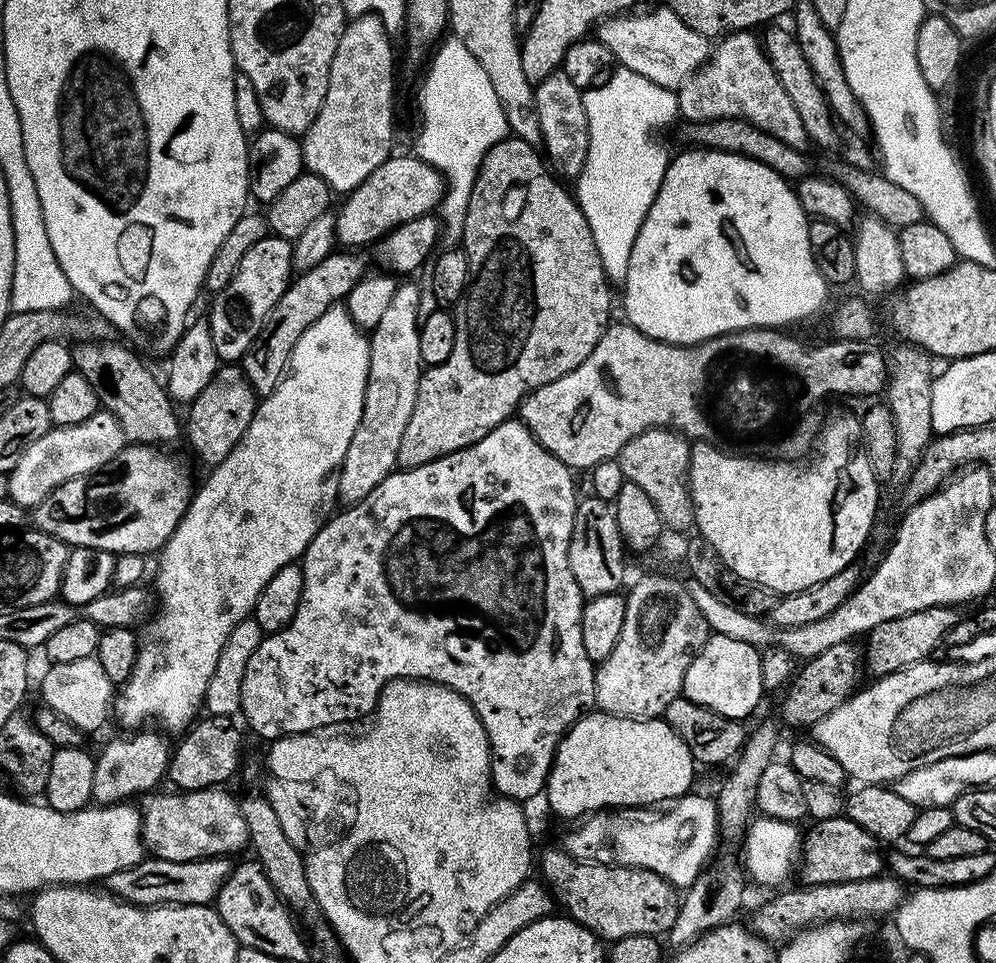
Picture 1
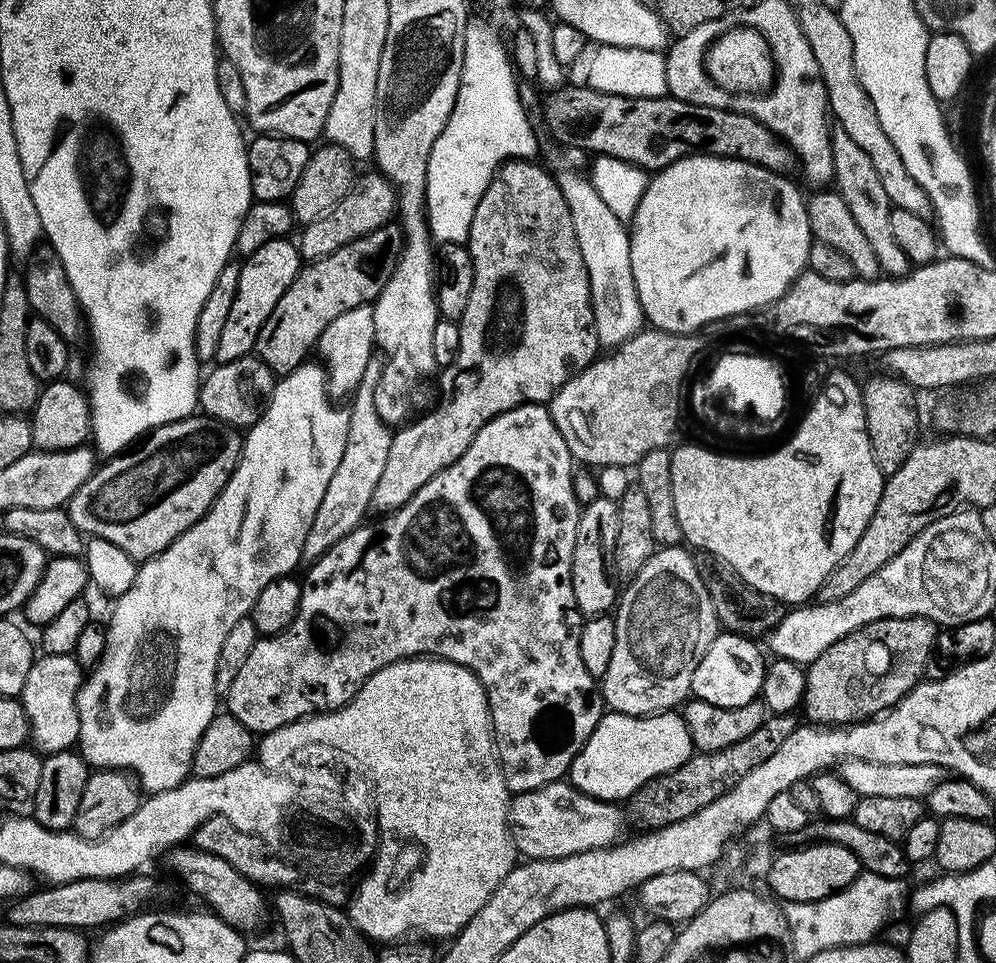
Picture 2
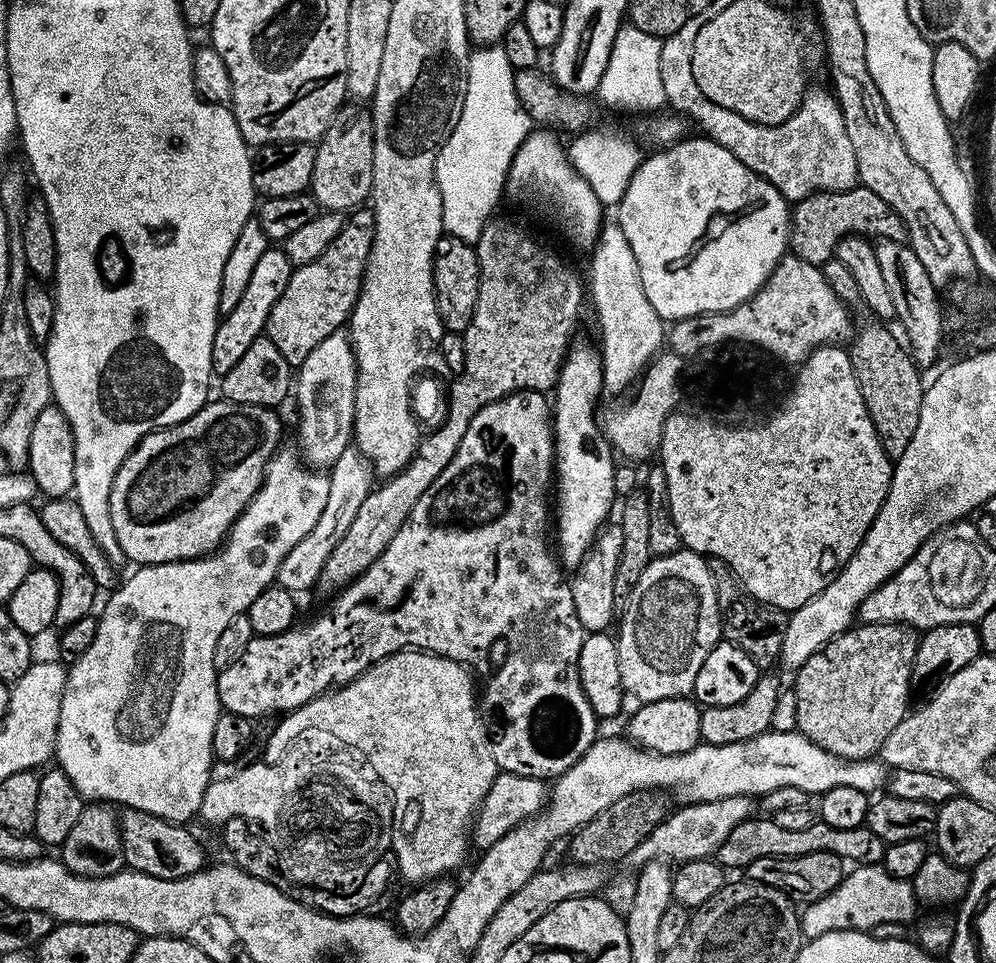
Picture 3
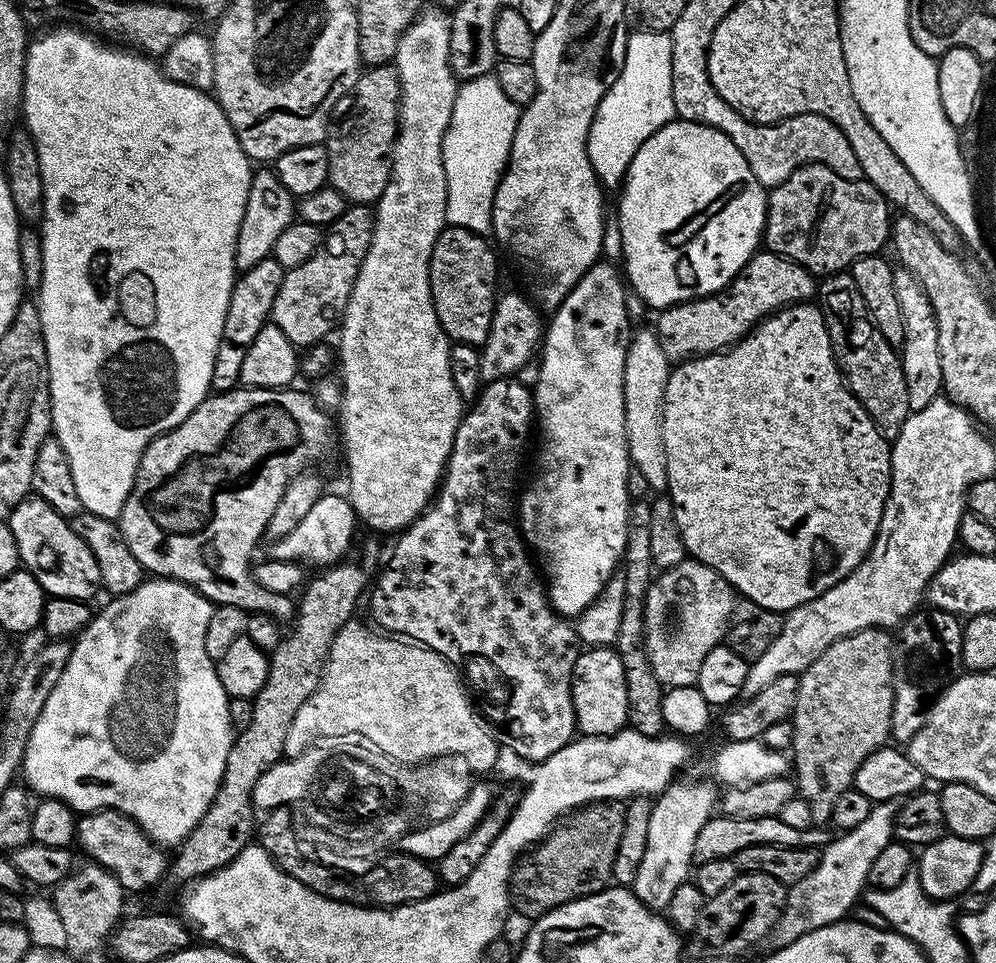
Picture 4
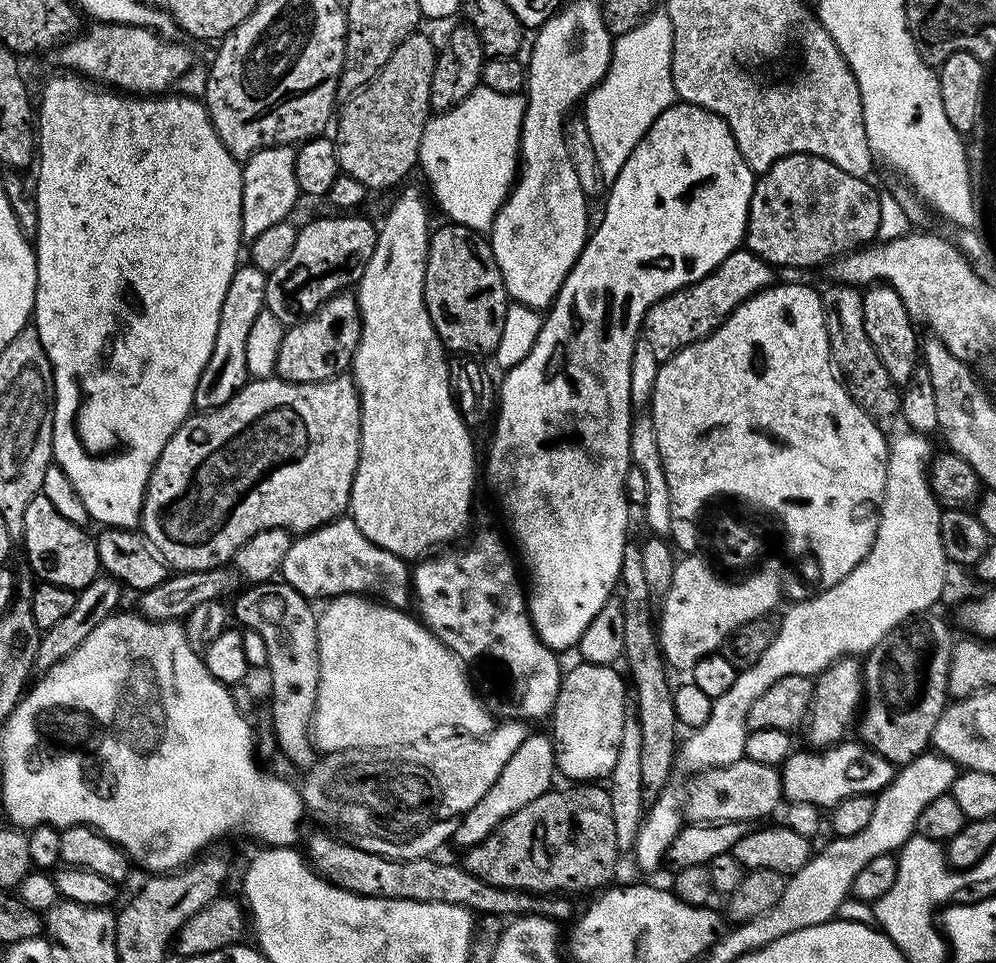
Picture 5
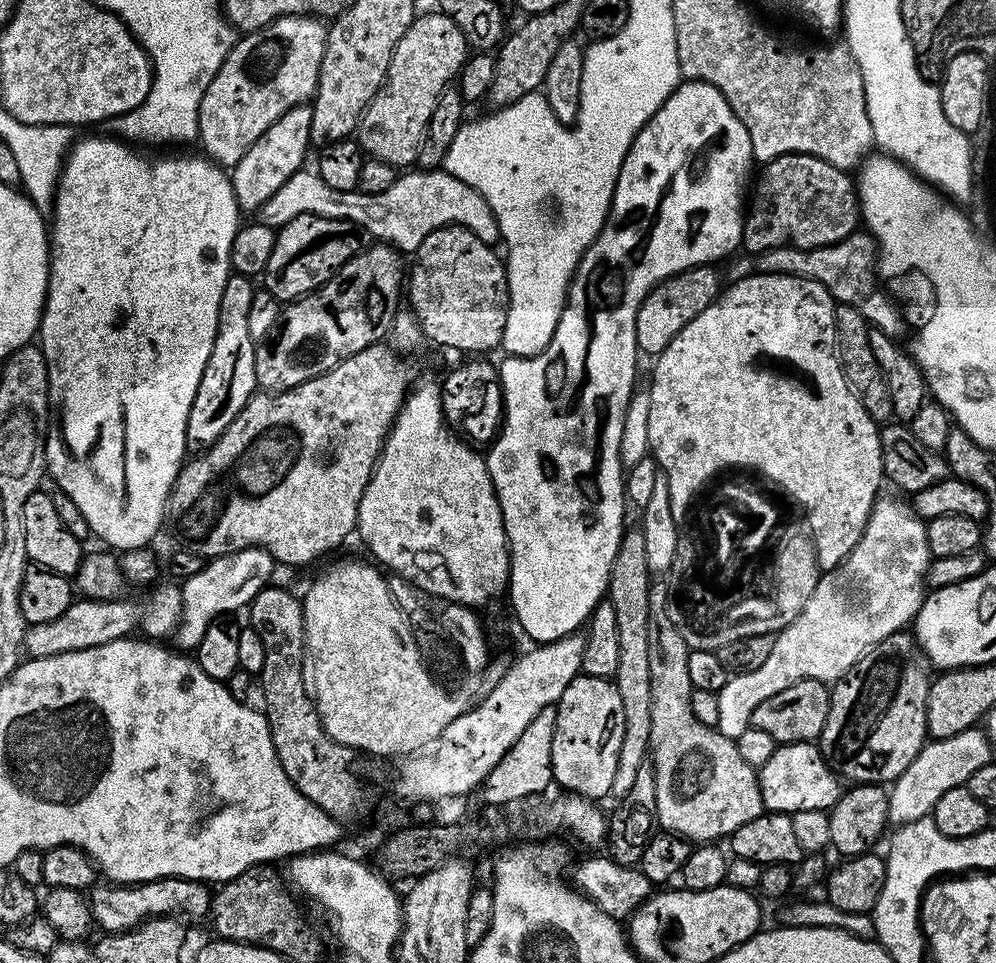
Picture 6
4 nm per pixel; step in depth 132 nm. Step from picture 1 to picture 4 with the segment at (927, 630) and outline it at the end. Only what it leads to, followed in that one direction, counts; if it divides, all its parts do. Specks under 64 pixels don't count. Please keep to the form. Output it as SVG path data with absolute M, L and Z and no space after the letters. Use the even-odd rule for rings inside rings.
M863 628L861 632L855 632L849 636L843 636L840 640L836 640L826 648L799 675L798 699L795 702L795 710L790 717L792 721L792 747L790 749L790 758L792 761L792 776L796 785L797 795L809 803L810 818L813 827L827 827L834 812L834 805L838 802L838 797L853 787L856 779L856 771L862 762L866 762L866 758L870 758L870 754L874 754L874 750L885 747L889 743L892 734L892 707L894 706L894 690L892 689L892 649L894 640L891 635L883 628Z

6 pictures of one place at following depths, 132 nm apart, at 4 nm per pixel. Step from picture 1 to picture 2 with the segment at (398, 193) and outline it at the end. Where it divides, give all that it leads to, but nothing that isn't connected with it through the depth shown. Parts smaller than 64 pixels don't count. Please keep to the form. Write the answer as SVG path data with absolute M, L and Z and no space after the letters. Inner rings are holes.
M379 170L371 171L365 176L364 173L357 175L352 191L346 194L346 198L342 198L342 202L338 202L338 206L322 214L322 218L299 229L298 247L301 261L311 262L318 258L326 258L326 254L334 254L334 250L342 250L342 246L378 230L397 215L398 197L395 186Z

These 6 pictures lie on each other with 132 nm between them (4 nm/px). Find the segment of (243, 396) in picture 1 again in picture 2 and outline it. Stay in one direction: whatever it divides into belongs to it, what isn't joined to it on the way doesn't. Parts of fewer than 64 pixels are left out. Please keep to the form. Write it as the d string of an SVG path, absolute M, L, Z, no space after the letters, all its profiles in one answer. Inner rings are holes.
M249 354L238 358L234 362L216 364L213 372L200 381L198 408L203 415L211 416L213 420L220 420L223 424L230 424L237 430L247 430L255 424L266 407L266 401L271 398L276 388L277 377L262 362L259 356Z

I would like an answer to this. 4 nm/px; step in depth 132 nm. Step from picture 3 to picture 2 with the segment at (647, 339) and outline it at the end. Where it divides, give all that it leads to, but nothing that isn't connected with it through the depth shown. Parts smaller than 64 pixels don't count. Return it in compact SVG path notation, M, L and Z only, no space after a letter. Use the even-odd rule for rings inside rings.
M564 168L561 172L557 171L555 177L562 190L562 198L566 198L566 206L570 206L574 234L578 234L578 250L582 250L582 262L586 262L596 336L605 349L615 350L646 324L638 290L634 286L634 270L630 266L629 229L625 221L606 206L585 173L583 176L572 168Z

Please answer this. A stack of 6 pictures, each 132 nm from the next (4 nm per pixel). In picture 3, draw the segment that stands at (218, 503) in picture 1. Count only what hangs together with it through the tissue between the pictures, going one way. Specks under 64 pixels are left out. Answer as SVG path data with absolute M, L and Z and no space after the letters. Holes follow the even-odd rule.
M287 446L281 447L276 455L268 462L263 484L254 494L254 498L246 507L244 513L232 524L223 544L215 552L199 556L196 560L179 560L169 564L145 564L135 569L136 573L128 581L121 583L111 593L112 596L104 604L104 613L98 616L98 634L94 634L94 642L67 669L68 681L62 694L62 710L58 718L58 734L56 735L55 763L73 783L80 795L92 802L111 802L124 808L137 808L146 814L154 814L163 820L188 822L200 811L200 803L206 794L210 781L213 779L212 743L214 742L214 722L218 722L222 711L218 690L216 689L216 674L214 666L214 645L222 630L226 630L230 618L243 616L248 611L250 602L262 594L262 590L273 587L276 575L280 569L282 558L310 534L310 529L318 518L322 518L322 510L326 510L326 498L330 495L330 482L323 471L313 470L305 465L303 459L295 451L291 452Z

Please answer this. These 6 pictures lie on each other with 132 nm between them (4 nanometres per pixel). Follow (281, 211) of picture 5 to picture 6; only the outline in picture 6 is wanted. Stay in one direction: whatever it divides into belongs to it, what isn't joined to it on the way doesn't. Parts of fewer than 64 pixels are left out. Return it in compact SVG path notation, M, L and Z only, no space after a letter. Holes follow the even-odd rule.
M297 106L286 110L250 150L246 150L244 157L239 160L230 170L230 179L236 207L241 213L259 213L265 202L269 201L274 194L278 194L280 187L295 172L301 171L305 167L304 155L310 149L310 122L312 121L312 110L308 106Z

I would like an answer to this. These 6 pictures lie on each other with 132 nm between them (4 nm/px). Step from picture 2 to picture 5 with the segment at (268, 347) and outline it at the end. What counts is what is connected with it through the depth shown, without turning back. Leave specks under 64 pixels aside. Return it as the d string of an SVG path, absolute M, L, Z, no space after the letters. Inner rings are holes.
M332 214L309 224L300 224L294 238L294 250L290 258L278 266L278 270L267 273L266 311L274 314L285 326L297 324L313 316L331 296L359 285L362 274L374 254L377 225L371 224L360 214Z

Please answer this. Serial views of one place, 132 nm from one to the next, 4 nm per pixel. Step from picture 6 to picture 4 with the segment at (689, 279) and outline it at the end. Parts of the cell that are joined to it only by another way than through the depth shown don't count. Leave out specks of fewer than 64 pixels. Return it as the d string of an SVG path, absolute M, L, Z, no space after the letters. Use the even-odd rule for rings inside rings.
M758 250L723 292L712 292L708 296L699 296L697 300L684 300L663 309L654 325L658 346L662 346L662 354L666 354L670 362L723 352L779 308L811 301L817 292L817 277L798 266L798 262L777 252Z

